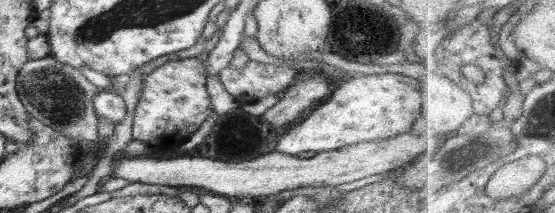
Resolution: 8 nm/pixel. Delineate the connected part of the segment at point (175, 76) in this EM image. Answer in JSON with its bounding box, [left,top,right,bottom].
[132,57,212,146]

